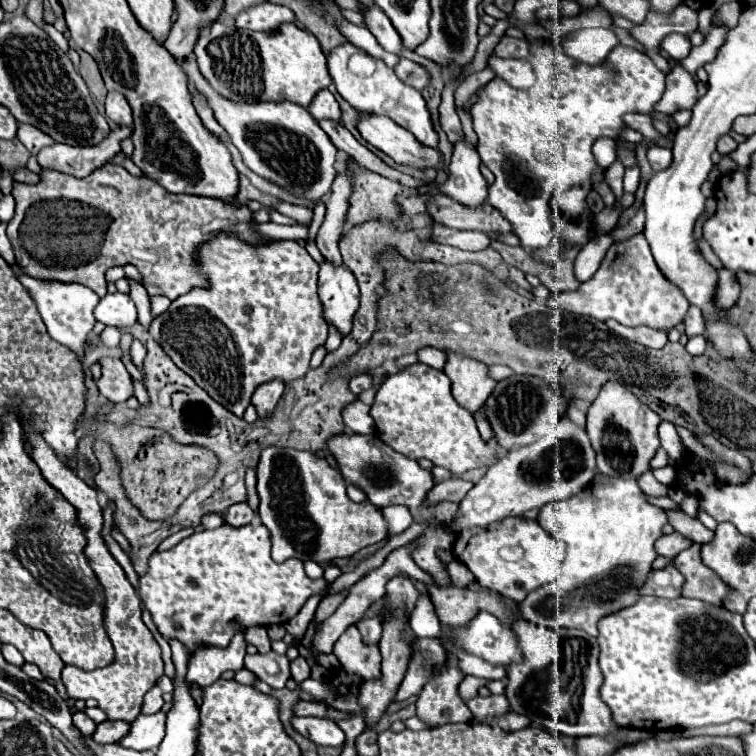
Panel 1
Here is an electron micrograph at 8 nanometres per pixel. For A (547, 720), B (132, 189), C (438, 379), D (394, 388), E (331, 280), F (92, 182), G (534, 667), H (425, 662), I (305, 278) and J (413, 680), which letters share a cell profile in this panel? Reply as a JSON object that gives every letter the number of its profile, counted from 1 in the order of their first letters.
{"A":1,"B":2,"C":3,"D":3,"E":4,"F":2,"G":1,"H":5,"I":6,"J":5}

